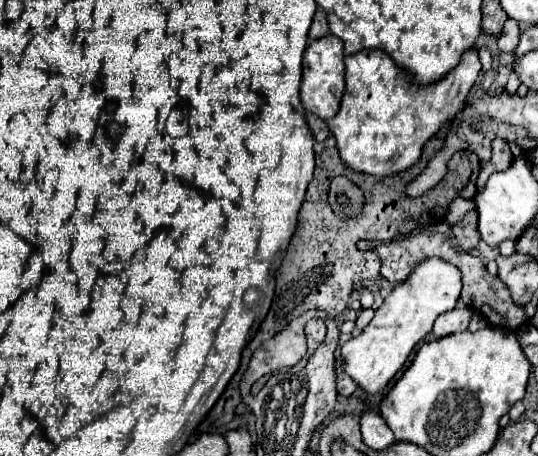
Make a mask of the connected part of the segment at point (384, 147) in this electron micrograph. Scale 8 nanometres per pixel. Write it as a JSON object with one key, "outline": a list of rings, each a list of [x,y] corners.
{"outline":[[[468,48],[458,66],[438,82],[420,86],[382,50],[360,50],[346,56],[346,92],[338,114],[328,122],[340,156],[352,170],[372,176],[392,176],[418,162],[422,146],[440,126],[464,110],[464,100],[482,66],[478,50]]]}

